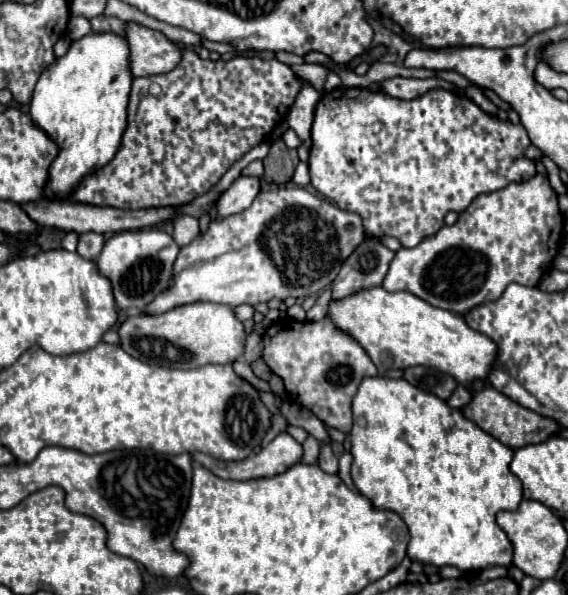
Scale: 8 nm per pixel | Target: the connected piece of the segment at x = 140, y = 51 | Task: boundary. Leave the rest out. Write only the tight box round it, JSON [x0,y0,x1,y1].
[126,23,182,77]

